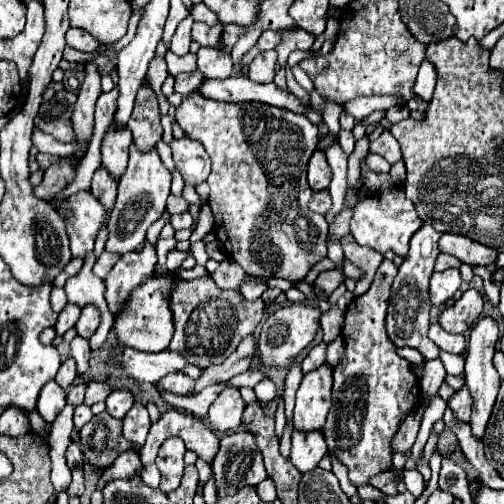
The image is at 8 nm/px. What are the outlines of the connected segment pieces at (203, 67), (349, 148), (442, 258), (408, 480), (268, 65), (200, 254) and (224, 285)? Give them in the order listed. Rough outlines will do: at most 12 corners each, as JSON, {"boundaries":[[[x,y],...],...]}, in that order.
{"boundaries":[[[199,48],[197,68],[205,78],[231,76],[231,56],[215,48]],[[341,129],[339,143],[350,156],[356,139],[352,131]],[[439,254],[435,270],[459,268],[461,262],[449,254]],[[403,470],[405,488],[415,498],[423,492],[423,476]],[[275,50],[261,52],[249,64],[253,82],[271,82],[275,76]],[[202,240],[191,244],[196,263],[204,266],[208,260]],[[225,258],[211,274],[221,290],[239,290],[241,282],[257,280]]]}

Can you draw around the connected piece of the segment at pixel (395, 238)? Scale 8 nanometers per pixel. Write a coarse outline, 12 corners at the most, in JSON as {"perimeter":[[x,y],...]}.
{"perimeter":[[401,186],[357,202],[351,234],[405,260],[423,222]]}

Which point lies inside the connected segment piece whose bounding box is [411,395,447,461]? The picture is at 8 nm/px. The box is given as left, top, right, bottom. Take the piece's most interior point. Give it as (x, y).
(435, 410)

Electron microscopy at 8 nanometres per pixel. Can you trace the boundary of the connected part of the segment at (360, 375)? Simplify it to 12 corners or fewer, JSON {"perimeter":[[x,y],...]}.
{"perimeter":[[397,266],[347,306],[323,436],[363,486],[421,398],[385,336]]}

